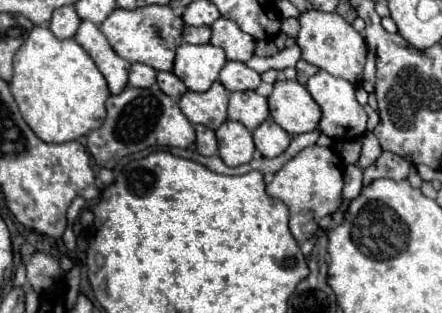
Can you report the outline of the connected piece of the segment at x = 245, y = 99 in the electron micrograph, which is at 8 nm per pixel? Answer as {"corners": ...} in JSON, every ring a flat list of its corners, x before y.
{"corners":[[242,91,230,95,228,119,242,123,248,131,254,131,268,115,270,113,266,97,258,95,256,91]]}

